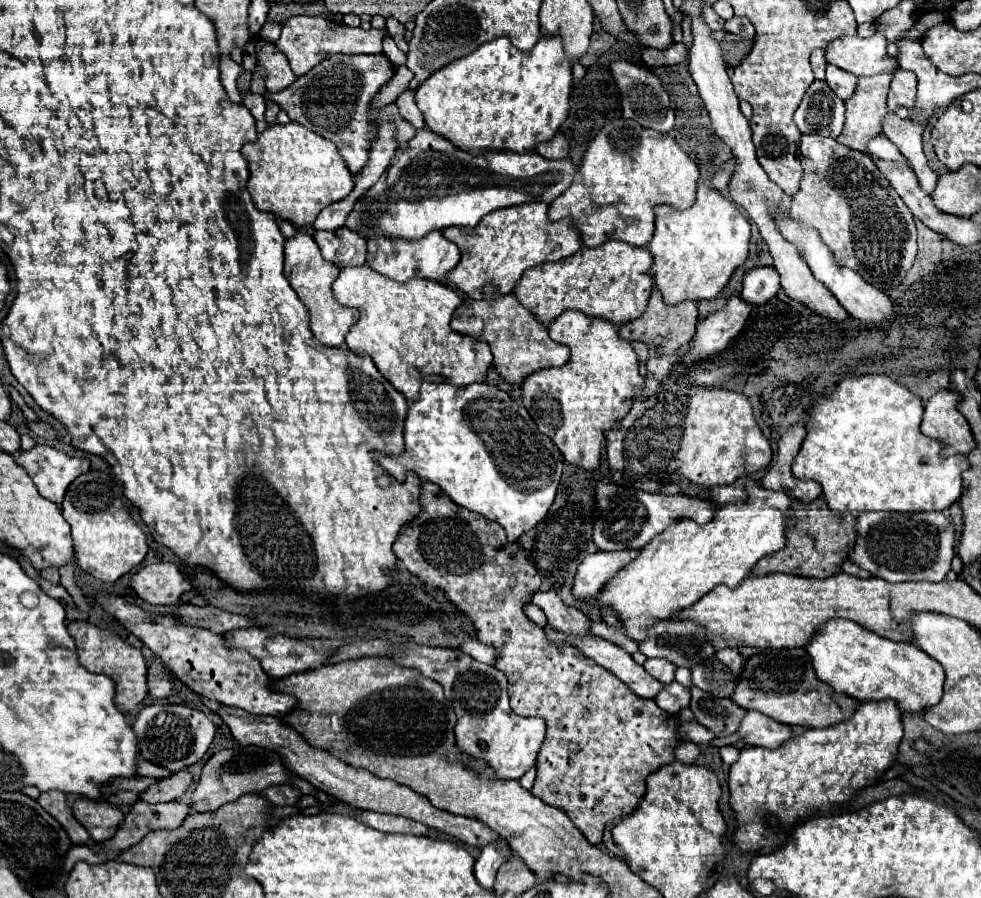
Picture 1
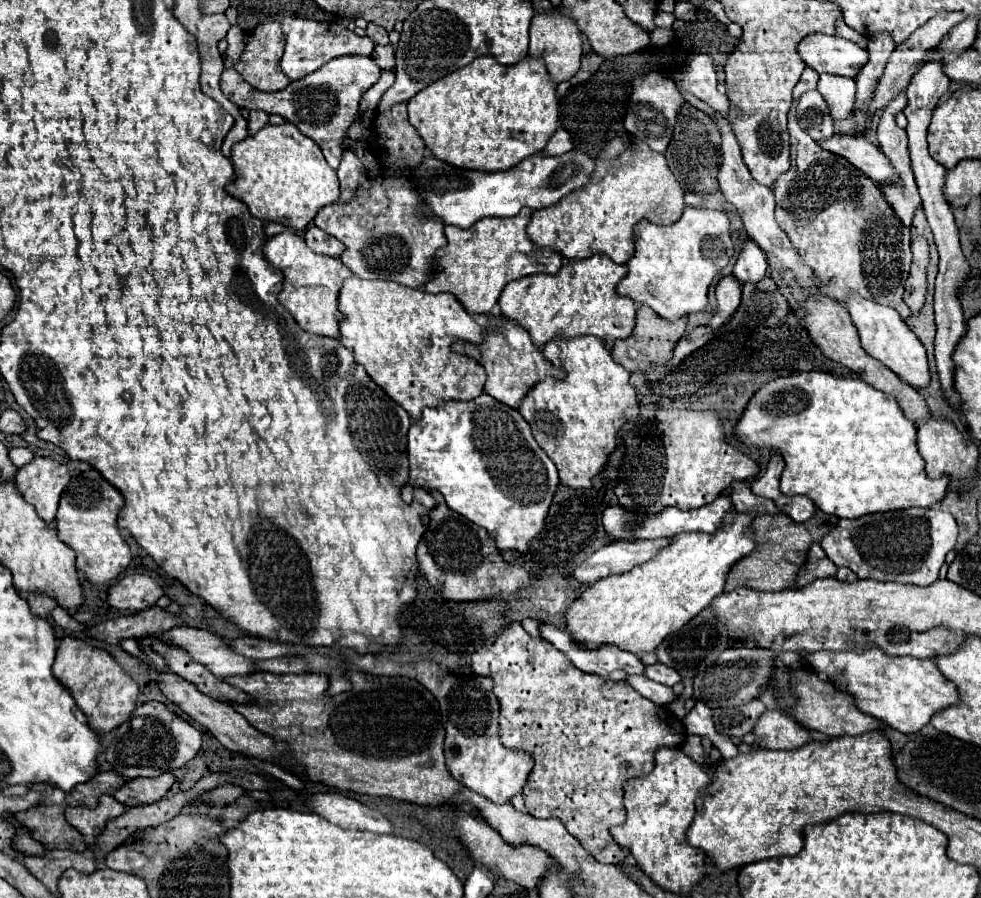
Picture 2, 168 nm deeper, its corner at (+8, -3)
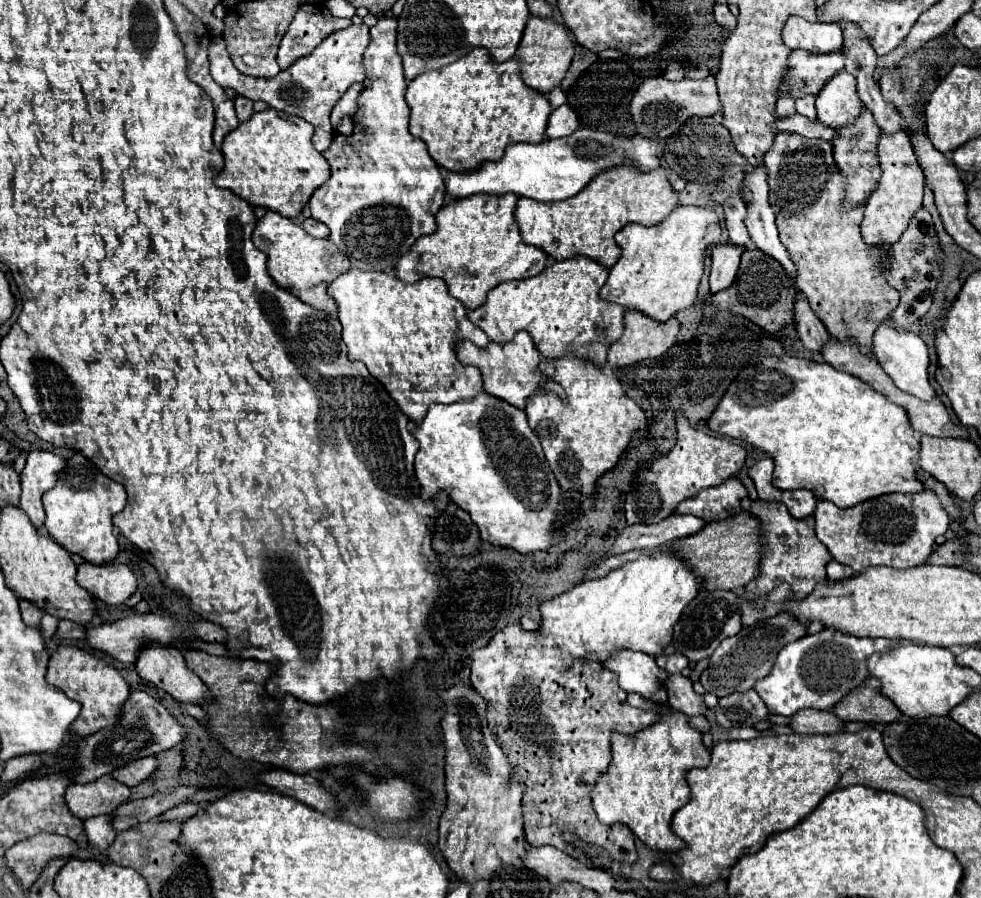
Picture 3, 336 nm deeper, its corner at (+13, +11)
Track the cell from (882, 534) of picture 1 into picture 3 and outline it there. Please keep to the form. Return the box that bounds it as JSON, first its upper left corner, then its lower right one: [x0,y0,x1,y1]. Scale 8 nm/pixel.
[814,490,950,572]

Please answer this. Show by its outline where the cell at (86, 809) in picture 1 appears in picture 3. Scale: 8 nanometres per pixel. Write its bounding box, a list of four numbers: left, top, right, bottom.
[66,776,130,820]

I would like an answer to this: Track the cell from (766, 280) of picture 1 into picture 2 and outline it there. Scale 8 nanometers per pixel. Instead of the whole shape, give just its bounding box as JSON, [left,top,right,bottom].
[733,240,767,284]

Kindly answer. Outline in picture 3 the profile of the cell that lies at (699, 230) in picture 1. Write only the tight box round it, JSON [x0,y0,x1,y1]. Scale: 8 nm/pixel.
[600,206,720,322]

